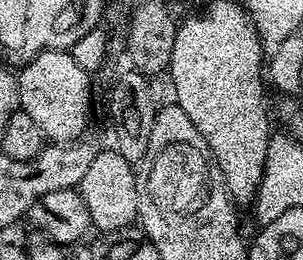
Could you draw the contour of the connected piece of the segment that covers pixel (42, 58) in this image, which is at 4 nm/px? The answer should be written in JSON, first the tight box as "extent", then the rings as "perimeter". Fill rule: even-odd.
{"extent":[16,51,93,143],"perimeter":[[[41,51],[24,67],[16,72],[17,102],[20,110],[27,113],[27,117],[35,120],[35,125],[44,133],[46,140],[53,143],[72,143],[84,136],[85,126],[89,123],[89,110],[93,107],[93,91],[89,88],[90,72],[79,69],[75,65],[69,51]]]}

